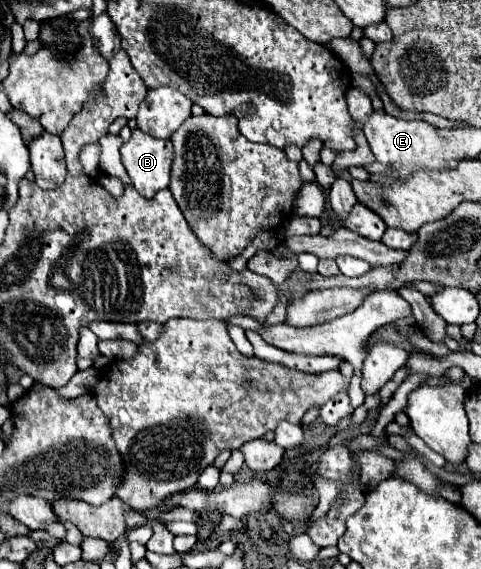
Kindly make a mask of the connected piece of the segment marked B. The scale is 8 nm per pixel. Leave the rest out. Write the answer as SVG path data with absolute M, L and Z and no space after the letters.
M139 129L121 147L121 159L133 187L147 199L169 187L173 145L169 139L155 139Z

